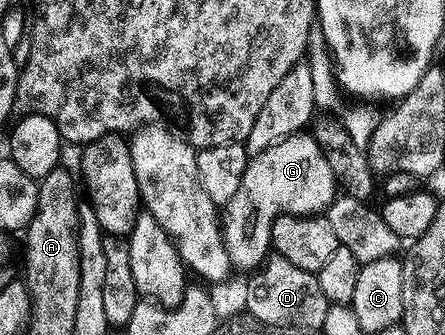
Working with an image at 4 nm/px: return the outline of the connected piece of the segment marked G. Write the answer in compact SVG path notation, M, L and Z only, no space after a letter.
M298 133L263 149L263 153L252 156L243 173L243 181L239 181L239 193L231 197L223 205L220 216L221 240L229 254L230 264L241 271L249 271L252 267L260 268L271 251L271 225L281 215L319 215L329 209L338 194L337 182L333 180L331 165L327 165L327 157L323 157L323 149L314 141L312 134Z

